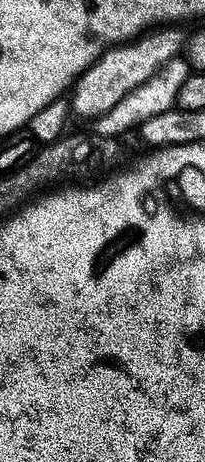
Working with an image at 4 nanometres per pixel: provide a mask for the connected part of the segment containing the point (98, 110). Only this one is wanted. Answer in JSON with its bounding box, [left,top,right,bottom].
[70,25,188,121]

